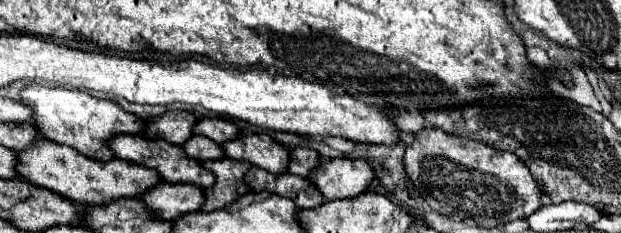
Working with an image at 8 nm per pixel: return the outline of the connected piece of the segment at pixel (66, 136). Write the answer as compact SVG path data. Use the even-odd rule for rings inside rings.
M32 83L22 91L22 99L32 105L34 115L36 115L32 119L32 123L36 127L40 127L38 131L42 137L46 137L54 143L60 143L60 145L70 145L70 147L78 149L82 155L96 159L96 161L114 159L112 149L106 145L106 141L116 135L116 123L122 131L128 131L128 133L140 133L146 127L144 119L130 115L116 101L98 99L98 97L92 97L82 91L68 91L68 89L60 89L60 87L46 87L46 85ZM102 101L110 101L110 105L106 105L104 111L102 111ZM116 113L124 113L124 115L116 121Z

